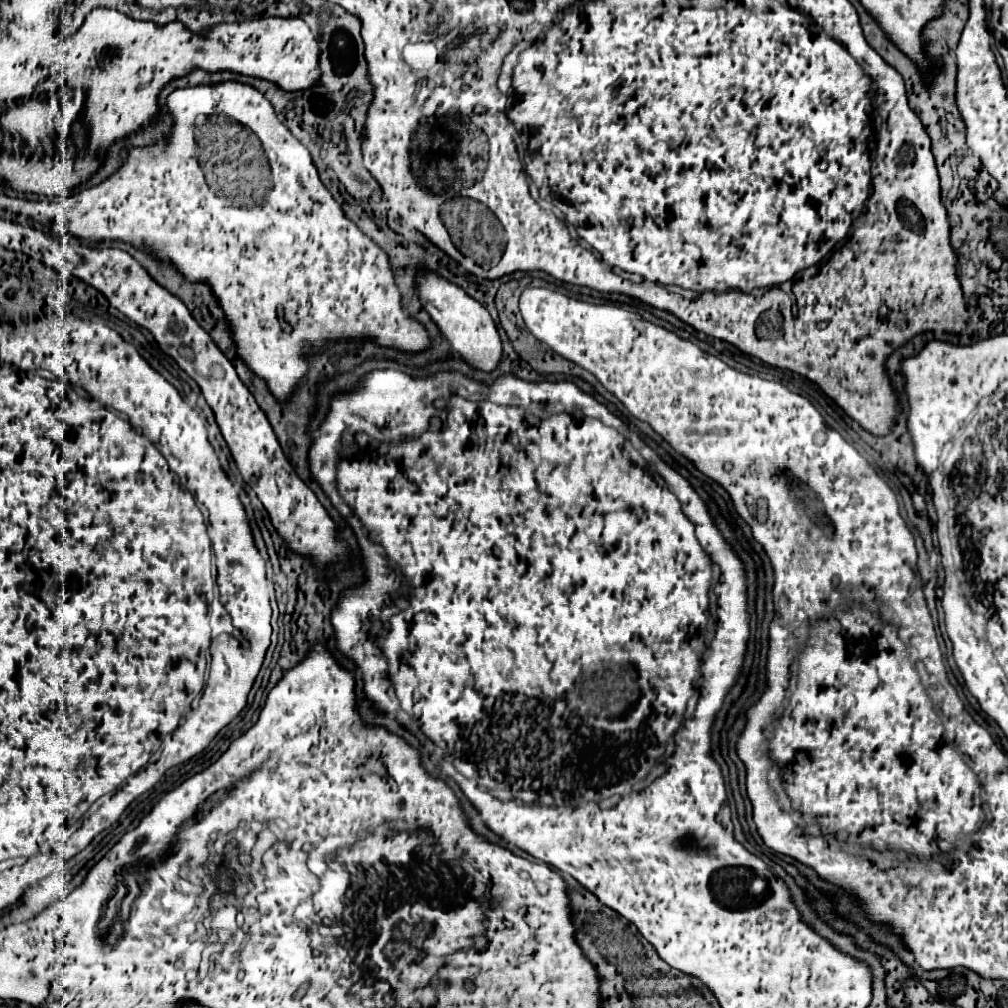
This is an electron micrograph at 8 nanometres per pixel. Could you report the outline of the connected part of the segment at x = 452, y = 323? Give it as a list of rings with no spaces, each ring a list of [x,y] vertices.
[[[418,275],[416,279],[418,287],[418,297],[424,309],[432,315],[440,331],[446,335],[446,339],[452,343],[452,349],[474,369],[492,373],[498,369],[500,359],[502,359],[502,341],[496,331],[496,325],[490,317],[490,313],[480,305],[476,299],[466,295],[458,285],[448,283],[446,279],[438,275]]]

